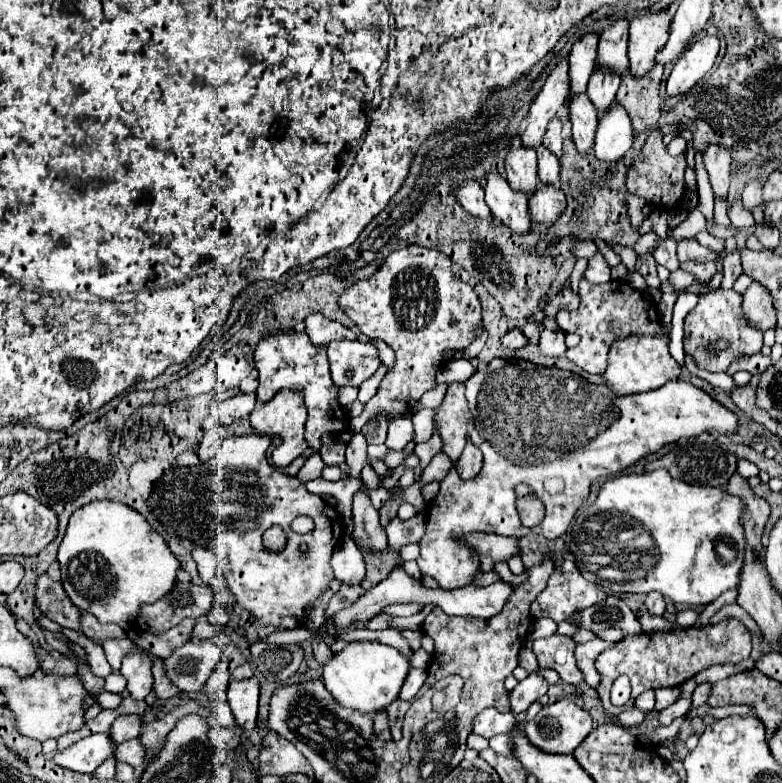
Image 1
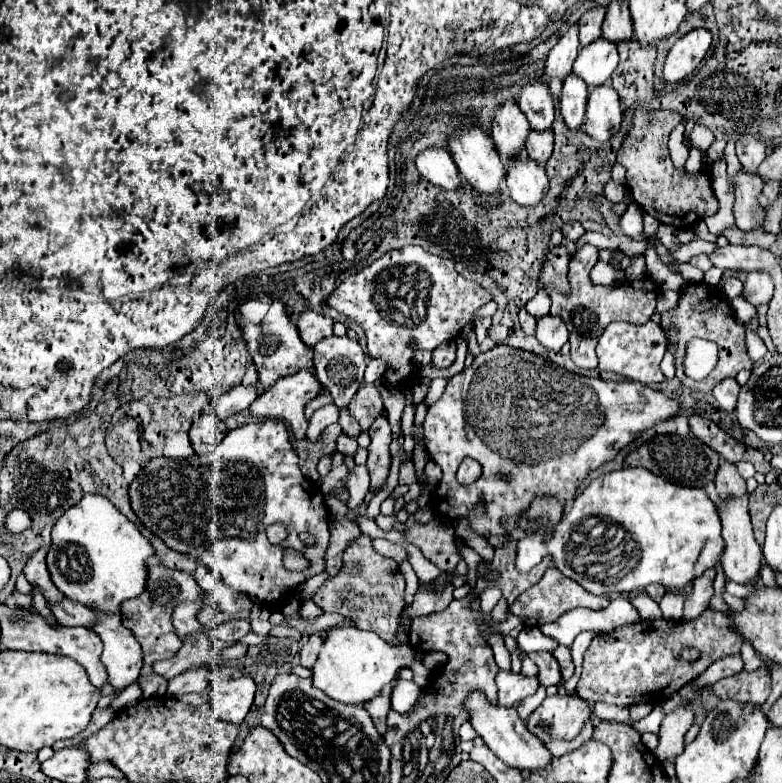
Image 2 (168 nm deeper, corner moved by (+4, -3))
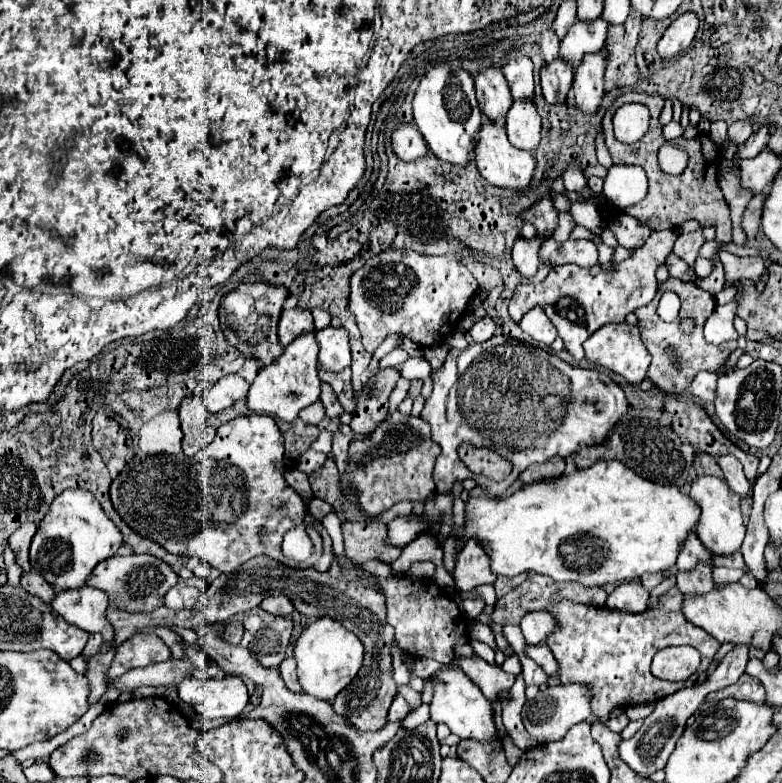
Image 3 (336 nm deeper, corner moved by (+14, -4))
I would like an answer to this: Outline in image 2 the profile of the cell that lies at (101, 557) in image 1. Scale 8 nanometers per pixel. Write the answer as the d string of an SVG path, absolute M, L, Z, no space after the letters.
M86 494L52 530L48 572L56 588L74 602L104 614L120 614L120 604L142 594L148 580L148 558L154 548L148 538L104 496Z

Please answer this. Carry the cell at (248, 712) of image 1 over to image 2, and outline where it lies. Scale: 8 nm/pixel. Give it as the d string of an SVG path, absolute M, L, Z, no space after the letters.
M242 676L212 686L208 694L210 694L210 704L218 702L220 718L240 726L254 702L254 692L256 692L254 680L250 676Z

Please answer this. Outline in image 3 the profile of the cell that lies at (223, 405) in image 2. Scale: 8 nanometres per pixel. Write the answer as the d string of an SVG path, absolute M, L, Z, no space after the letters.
M236 373L224 375L222 379L218 379L214 383L214 387L206 395L206 407L208 407L208 411L210 413L218 413L218 411L234 405L238 399L246 397L248 387L250 385L240 375L236 375Z

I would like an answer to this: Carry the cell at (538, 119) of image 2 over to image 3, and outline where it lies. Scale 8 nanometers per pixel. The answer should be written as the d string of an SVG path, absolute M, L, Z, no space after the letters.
M526 55L516 57L502 67L514 99L532 99L534 97L534 73L532 73L532 69L534 69L532 61Z

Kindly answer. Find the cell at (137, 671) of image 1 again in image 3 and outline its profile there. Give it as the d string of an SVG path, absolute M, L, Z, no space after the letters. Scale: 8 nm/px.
M88 585L78 591L58 591L50 605L68 623L74 623L88 633L102 633L106 643L112 641L114 631L106 619L108 599L104 591Z

